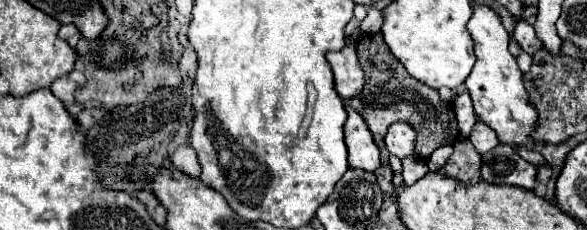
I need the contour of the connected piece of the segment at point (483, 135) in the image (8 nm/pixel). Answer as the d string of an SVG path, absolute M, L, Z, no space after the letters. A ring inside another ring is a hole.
M476 122L476 124L474 124L468 140L474 144L476 152L480 152L480 154L492 150L492 148L498 144L496 132L494 132L492 128L486 128L486 124L482 124L482 122Z

